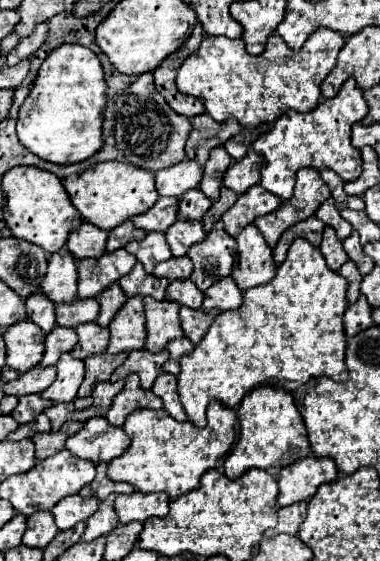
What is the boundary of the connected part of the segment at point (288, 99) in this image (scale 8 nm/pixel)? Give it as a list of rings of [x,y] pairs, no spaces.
[[[320,28],[306,40],[300,52],[294,52],[278,34],[272,34],[264,54],[252,56],[240,38],[206,36],[200,48],[180,66],[176,84],[182,94],[200,98],[216,122],[236,118],[240,126],[256,128],[264,122],[278,120],[288,110],[308,112],[316,108],[320,102],[320,84],[336,66],[336,56],[344,44],[344,36]]]

